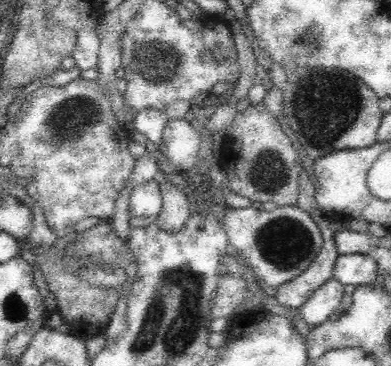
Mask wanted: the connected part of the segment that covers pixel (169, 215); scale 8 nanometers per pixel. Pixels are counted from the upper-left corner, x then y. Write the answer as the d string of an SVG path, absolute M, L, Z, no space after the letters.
M169 175L161 182L162 210L157 217L156 224L167 232L176 232L190 220L191 204L183 190L171 183Z

